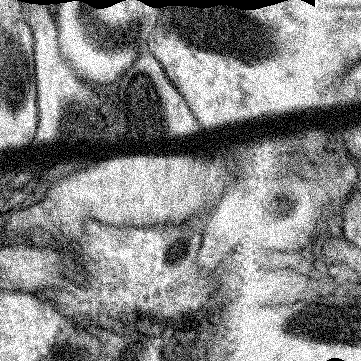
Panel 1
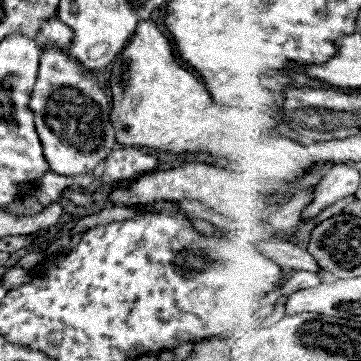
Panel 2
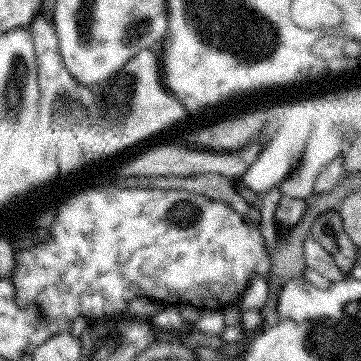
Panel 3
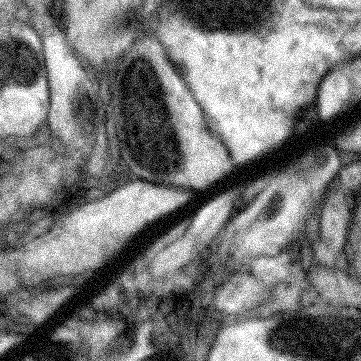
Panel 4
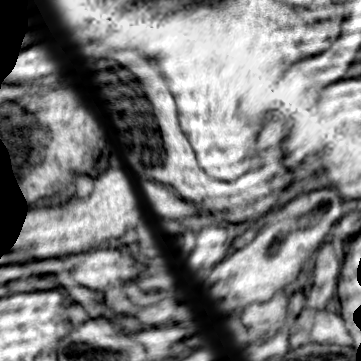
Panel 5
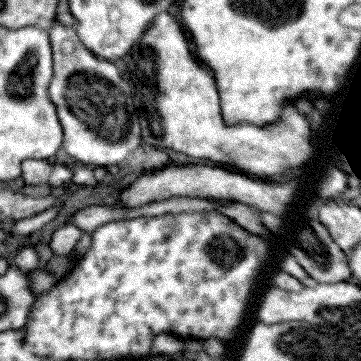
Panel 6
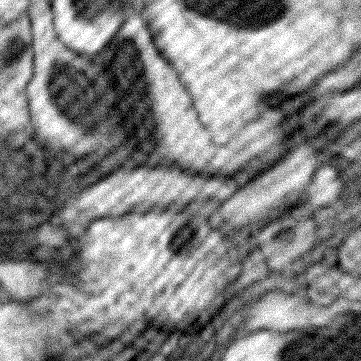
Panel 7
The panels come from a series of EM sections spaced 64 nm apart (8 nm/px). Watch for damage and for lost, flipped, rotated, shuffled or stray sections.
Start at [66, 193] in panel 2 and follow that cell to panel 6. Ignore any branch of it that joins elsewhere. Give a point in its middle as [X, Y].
[83, 176]

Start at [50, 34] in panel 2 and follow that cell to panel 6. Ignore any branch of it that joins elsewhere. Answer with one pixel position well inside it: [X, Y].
[65, 17]

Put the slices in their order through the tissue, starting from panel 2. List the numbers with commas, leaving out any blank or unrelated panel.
2, 6, 3, 7, 1, 4, 5

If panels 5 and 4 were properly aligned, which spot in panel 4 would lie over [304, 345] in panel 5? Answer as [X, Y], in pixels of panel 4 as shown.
[315, 304]

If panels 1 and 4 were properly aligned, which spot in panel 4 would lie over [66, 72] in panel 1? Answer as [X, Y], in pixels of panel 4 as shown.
[72, 63]

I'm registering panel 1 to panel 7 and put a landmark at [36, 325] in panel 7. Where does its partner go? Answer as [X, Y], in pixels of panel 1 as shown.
[46, 320]

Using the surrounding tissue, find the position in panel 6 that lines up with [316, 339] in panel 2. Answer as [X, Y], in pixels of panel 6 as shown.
[305, 350]

